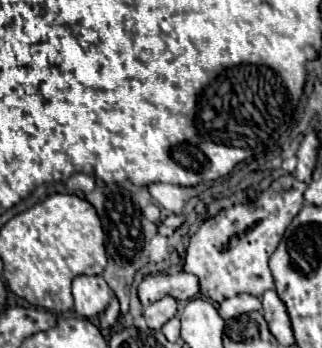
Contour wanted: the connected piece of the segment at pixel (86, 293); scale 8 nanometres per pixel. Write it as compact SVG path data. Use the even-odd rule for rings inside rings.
M76 276L72 280L74 312L84 318L100 316L110 300L110 288L102 276Z

